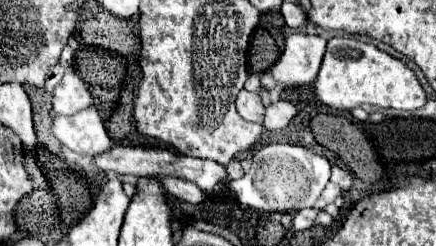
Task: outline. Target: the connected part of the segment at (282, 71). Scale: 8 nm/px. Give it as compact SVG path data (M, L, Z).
M292 34L286 38L280 60L270 68L270 74L286 88L316 82L326 40L320 36Z

